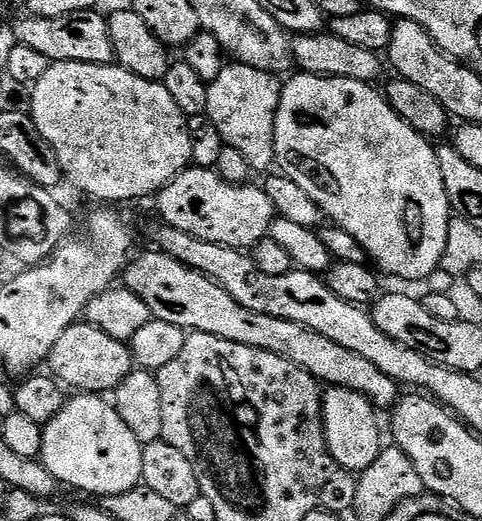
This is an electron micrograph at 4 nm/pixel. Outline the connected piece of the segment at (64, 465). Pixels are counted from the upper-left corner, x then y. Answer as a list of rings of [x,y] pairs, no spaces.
[[[78,393],[67,398],[66,404],[56,413],[56,417],[42,429],[42,453],[41,463],[52,473],[52,477],[59,484],[75,487],[78,491],[87,491],[90,495],[101,497],[104,495],[119,495],[125,491],[131,491],[139,486],[142,481],[142,448],[144,446],[136,433],[120,421],[120,413],[114,407],[113,402],[106,403],[101,394]]]

